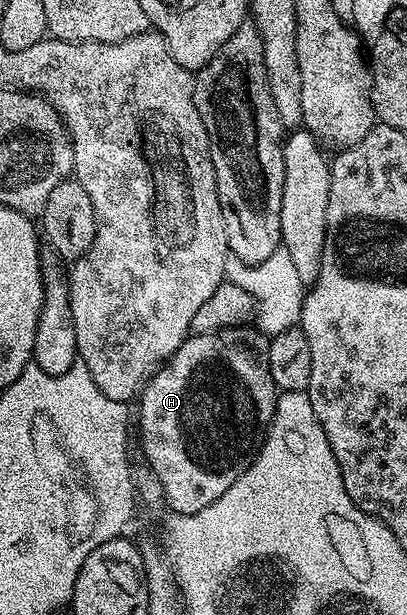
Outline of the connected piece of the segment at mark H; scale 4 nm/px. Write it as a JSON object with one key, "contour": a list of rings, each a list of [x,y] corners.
{"contour":[[[253,326],[244,328],[224,328],[211,334],[188,335],[185,341],[175,350],[175,354],[169,357],[156,372],[149,378],[149,383],[145,385],[140,393],[141,400],[141,446],[145,454],[147,466],[161,483],[161,494],[164,503],[170,504],[172,510],[178,516],[195,514],[203,510],[203,506],[211,506],[215,498],[221,497],[223,493],[253,464],[253,459],[257,457],[257,452],[261,449],[261,443],[265,441],[265,433],[268,432],[270,424],[273,423],[273,411],[277,409],[278,388],[273,384],[271,370],[269,369],[269,342],[270,337],[266,333]]]}

